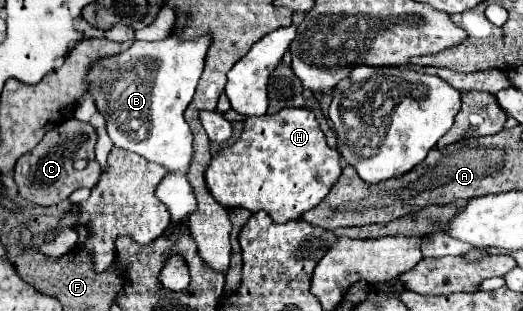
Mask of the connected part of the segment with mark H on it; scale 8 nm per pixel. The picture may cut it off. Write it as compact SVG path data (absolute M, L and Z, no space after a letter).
M286 107L274 115L248 117L240 139L212 157L206 183L226 209L246 207L252 213L264 209L276 223L284 223L318 205L340 171L340 153L328 147L314 113L306 107Z

